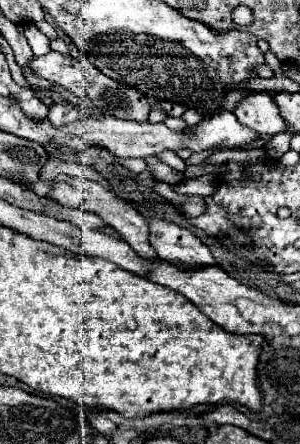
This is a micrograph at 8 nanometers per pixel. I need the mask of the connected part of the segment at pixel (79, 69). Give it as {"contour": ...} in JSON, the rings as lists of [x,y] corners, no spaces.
{"contour":[[[49,52],[45,56],[35,56],[29,66],[35,70],[35,74],[39,74],[41,78],[55,82],[59,86],[63,86],[65,90],[77,94],[79,98],[87,98],[91,100],[91,104],[95,104],[95,108],[103,114],[103,116],[113,116],[113,118],[121,118],[121,120],[133,120],[133,122],[147,122],[149,112],[153,110],[151,102],[147,96],[143,96],[141,92],[135,92],[135,88],[119,84],[117,80],[107,78],[105,74],[101,74],[93,64],[89,64],[87,60],[75,60],[71,56],[63,56],[61,52]]]}

